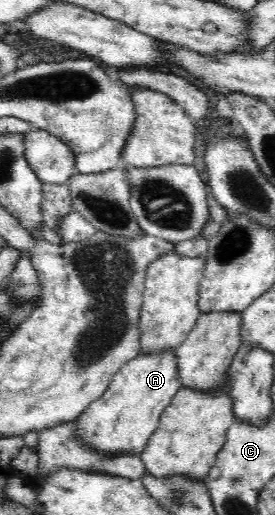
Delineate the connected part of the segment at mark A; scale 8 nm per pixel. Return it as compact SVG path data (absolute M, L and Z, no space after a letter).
M158 351L158 353L140 353L138 357L128 360L112 377L108 389L102 394L102 397L87 405L84 413L76 417L76 438L80 442L92 446L94 450L108 454L108 456L117 456L136 452L141 454L150 436L158 427L161 413L167 405L170 405L172 398L181 388L180 376L178 376L178 360L176 351Z

